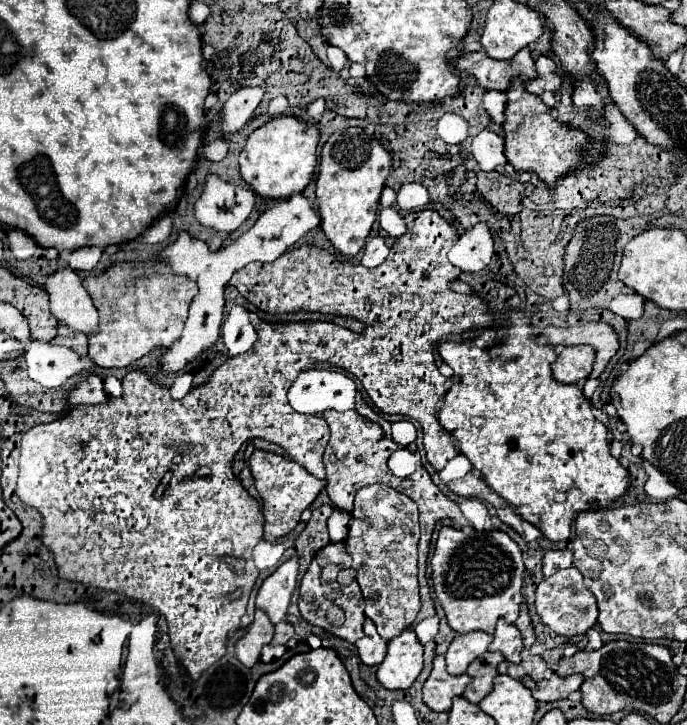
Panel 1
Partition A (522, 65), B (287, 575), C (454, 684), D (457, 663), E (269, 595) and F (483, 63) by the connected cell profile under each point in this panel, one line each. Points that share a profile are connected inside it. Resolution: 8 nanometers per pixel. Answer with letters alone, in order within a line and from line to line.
A F
B E
C
D

